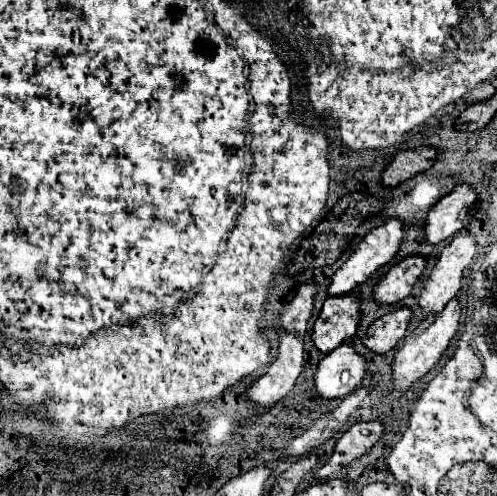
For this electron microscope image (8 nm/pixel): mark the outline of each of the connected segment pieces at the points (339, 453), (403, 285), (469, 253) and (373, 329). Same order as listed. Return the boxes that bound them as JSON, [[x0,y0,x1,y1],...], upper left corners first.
[[315,420,383,480],[373,256,427,304],[419,232,477,312],[363,306,411,354]]

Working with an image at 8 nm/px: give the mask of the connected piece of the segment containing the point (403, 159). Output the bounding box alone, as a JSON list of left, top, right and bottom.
[383,146,437,186]

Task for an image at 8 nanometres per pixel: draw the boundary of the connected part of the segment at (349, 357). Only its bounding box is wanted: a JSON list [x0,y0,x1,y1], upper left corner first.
[315,342,367,400]

